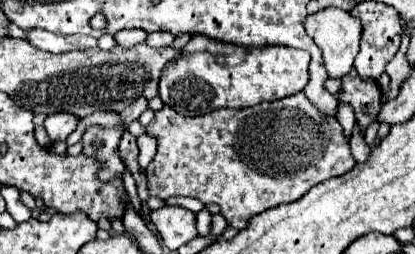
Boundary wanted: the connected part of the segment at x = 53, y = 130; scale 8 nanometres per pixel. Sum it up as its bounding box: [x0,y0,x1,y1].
[44,112,78,142]

